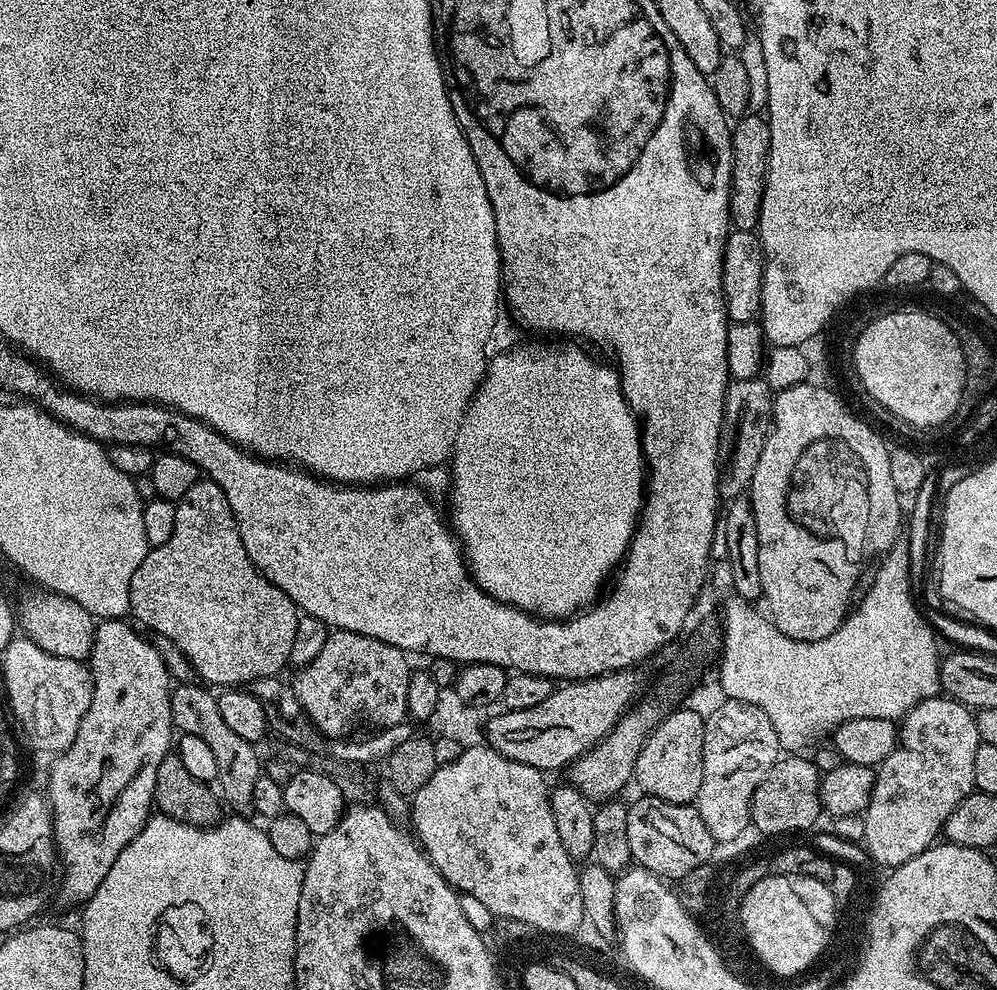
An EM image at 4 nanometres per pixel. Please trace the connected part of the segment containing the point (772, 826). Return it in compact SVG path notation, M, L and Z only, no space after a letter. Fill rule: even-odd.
M788 754L777 760L752 799L751 823L754 828L768 836L780 836L783 832L796 832L799 828L810 827L822 816L821 779L822 773L812 765L807 755Z

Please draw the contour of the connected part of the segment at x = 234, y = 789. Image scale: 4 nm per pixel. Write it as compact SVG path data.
M180 682L172 688L172 701L170 710L172 711L173 725L183 734L194 734L194 738L202 738L202 742L210 745L210 750L214 750L214 759L218 761L218 774L215 783L220 784L219 791L222 793L222 800L225 805L232 807L231 811L236 814L244 814L251 809L254 798L254 782L262 774L262 757L256 753L257 745L251 740L241 738L239 734L222 719L222 713L218 710L218 702L213 693L208 693L209 689L200 682Z

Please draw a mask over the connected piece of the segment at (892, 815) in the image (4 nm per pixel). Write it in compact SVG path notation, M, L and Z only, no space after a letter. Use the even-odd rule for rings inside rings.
M947 694L923 700L903 717L897 746L875 769L872 797L862 813L865 822L862 848L872 855L874 863L881 864L885 870L900 868L937 843L950 814L954 814L956 807L976 788L974 754L978 754L981 742L973 709Z

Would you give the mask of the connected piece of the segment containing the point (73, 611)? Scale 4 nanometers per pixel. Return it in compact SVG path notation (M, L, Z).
M39 586L33 587L33 592L28 592L17 603L14 608L14 615L18 621L21 633L47 653L54 654L56 657L70 658L71 660L85 661L92 653L93 634L95 632L96 620L78 602L70 598L60 596L57 592L49 592Z

